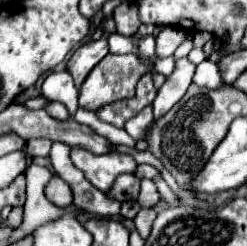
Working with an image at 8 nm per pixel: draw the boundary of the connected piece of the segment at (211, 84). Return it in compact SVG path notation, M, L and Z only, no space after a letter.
M204 60L204 62L200 62L200 64L196 66L196 72L194 72L194 76L192 76L192 82L194 82L196 86L208 86L208 88L218 88L218 86L222 86L222 84L220 84L220 74L218 74L218 70L216 70L216 64L212 64L212 62L208 62L208 60Z

